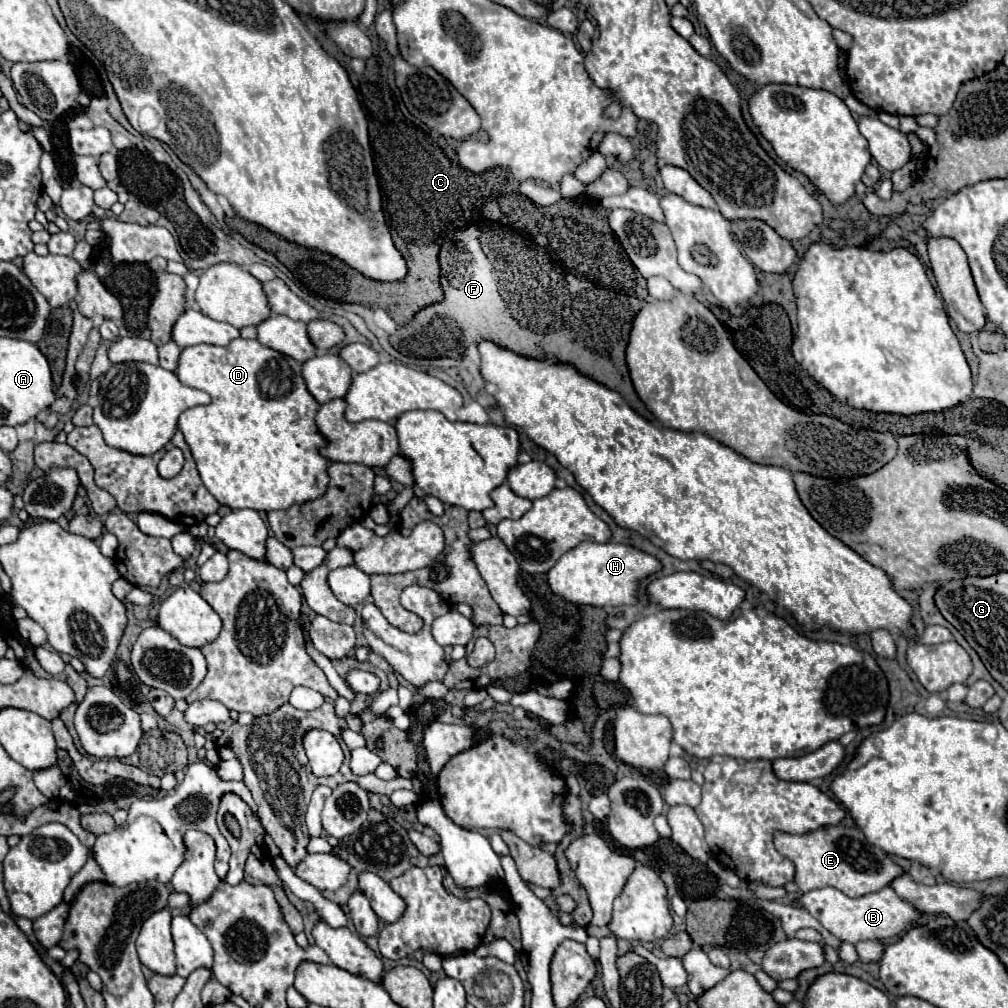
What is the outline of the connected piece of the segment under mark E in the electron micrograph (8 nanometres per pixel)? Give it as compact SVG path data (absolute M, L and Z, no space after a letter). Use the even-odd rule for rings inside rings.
M849 824L827 826L801 836L775 832L775 846L795 864L795 882L801 892L833 886L845 896L859 898L871 892L879 892L885 886L891 886L891 882L899 878L899 874L905 874L905 870L889 854L885 854L877 846L871 846L871 842L867 842L865 834L859 828Z

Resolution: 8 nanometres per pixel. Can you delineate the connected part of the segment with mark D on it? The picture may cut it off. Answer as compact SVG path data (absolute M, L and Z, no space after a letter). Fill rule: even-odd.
M237 338L229 346L187 346L179 356L175 374L185 386L205 390L211 396L209 406L195 406L179 416L179 430L191 448L205 488L219 504L229 506L231 510L289 510L295 504L319 498L319 494L327 490L329 460L319 452L327 446L327 440L315 426L315 414L321 404L307 390L297 360L275 352L257 340Z

